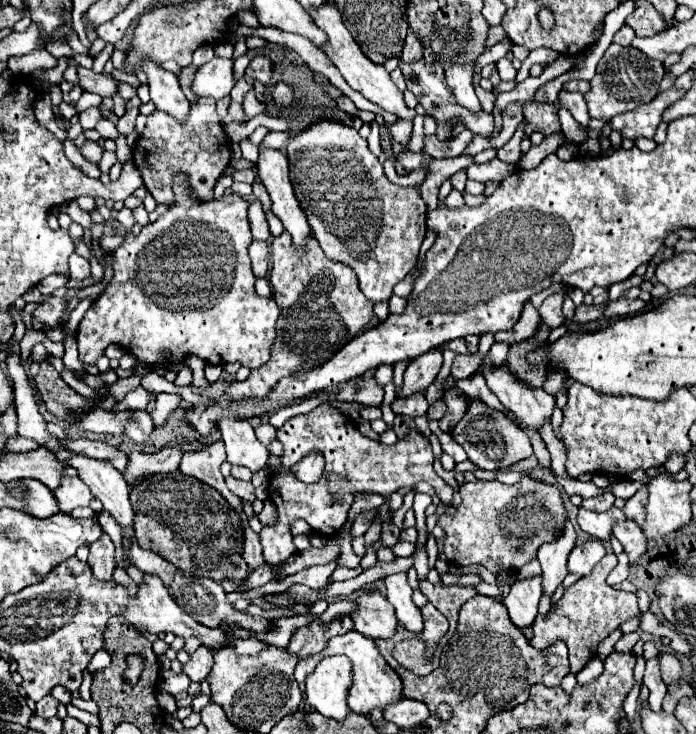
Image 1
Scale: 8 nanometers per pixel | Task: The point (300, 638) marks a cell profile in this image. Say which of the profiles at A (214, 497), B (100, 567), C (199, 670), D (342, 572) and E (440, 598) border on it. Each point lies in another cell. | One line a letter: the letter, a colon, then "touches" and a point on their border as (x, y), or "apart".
A: apart
B: apart
C: apart
D: apart
E: apart

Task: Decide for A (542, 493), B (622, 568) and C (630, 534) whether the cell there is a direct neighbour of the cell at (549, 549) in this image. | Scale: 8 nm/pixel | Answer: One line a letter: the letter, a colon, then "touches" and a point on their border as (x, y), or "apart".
A: touches (553, 539)
B: apart
C: apart

